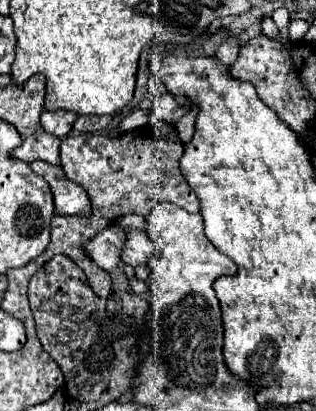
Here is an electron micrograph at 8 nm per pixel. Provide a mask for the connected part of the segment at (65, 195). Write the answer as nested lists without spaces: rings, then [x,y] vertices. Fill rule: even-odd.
[[[33,162],[33,172],[47,180],[51,186],[53,198],[55,198],[55,212],[57,214],[79,214],[79,216],[91,216],[91,204],[87,192],[77,186],[75,182],[67,180],[63,170],[57,166],[51,166],[47,162]]]

